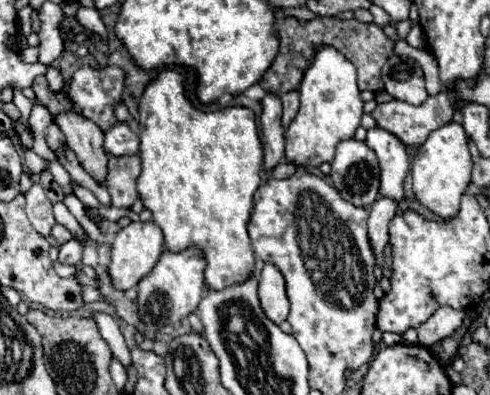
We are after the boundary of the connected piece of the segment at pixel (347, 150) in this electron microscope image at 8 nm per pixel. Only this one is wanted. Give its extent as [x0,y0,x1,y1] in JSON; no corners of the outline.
[331,139,381,207]

